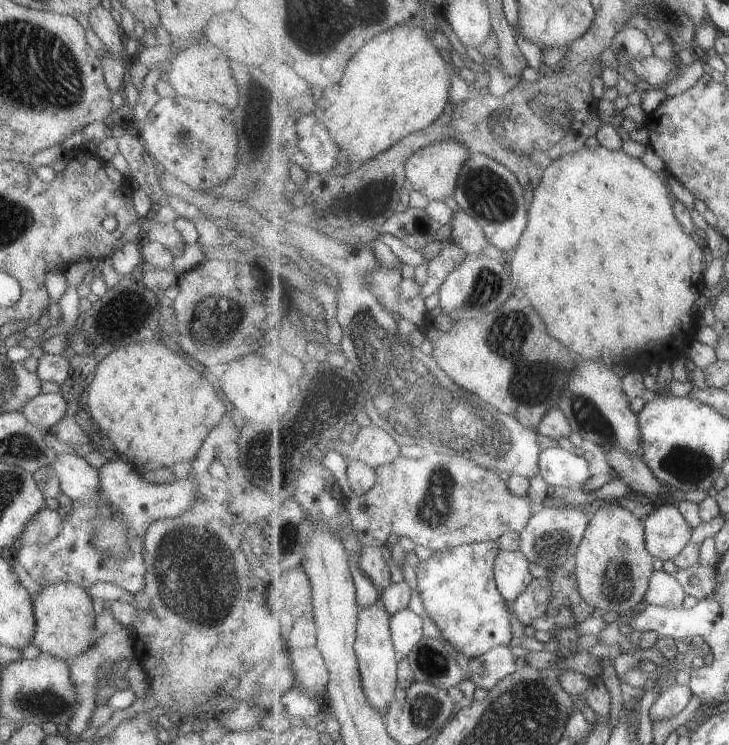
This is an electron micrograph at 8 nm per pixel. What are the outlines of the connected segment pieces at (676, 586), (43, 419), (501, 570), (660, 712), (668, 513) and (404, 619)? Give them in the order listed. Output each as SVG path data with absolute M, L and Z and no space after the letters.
M656 570L646 597L646 601L650 605L681 610L686 598L688 598L688 593L675 574Z
M40 393L26 402L22 414L28 422L39 426L40 430L48 431L64 418L66 400L60 393Z
M521 549L501 551L496 560L495 574L504 598L510 603L518 600L535 581L530 570L530 559Z
M675 682L668 690L659 695L659 698L653 704L649 717L653 724L658 724L662 720L670 720L690 704L694 696L691 684L679 684Z
M677 503L664 504L644 518L648 550L661 560L674 560L686 549L695 528L682 514Z
M409 608L401 610L392 617L396 650L400 655L408 656L424 636L424 617Z

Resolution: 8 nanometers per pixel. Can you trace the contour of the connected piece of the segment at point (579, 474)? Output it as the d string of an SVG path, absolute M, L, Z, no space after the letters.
M559 446L544 449L540 465L542 476L554 487L584 488L594 476L590 470L590 458L575 449L566 450Z

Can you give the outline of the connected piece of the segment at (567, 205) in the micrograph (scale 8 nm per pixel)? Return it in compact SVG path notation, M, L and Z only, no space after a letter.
M603 145L593 150L584 148L580 152L574 152L556 160L548 168L548 174L544 176L544 186L540 186L540 190L534 190L528 228L520 240L518 252L511 255L508 264L512 266L511 271L518 286L526 290L534 306L540 310L540 314L544 314L544 320L550 324L548 326L550 334L554 338L560 338L564 344L572 346L572 350L578 352L577 357L586 358L586 360L602 360L608 366L647 371L654 364L668 362L668 360L673 362L680 355L686 354L690 344L696 340L701 317L698 316L694 304L698 302L701 293L708 293L704 278L709 259L707 250L693 235L688 234L683 223L680 222L675 211L676 200L673 199L672 194L668 184L662 180L660 172L654 172L652 168L646 166L642 158L629 156L623 150L610 150Z

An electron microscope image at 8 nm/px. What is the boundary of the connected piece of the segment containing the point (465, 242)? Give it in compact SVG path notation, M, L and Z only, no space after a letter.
M459 209L454 212L451 221L454 242L458 243L470 255L482 256L490 246L490 239L478 219L466 210Z

